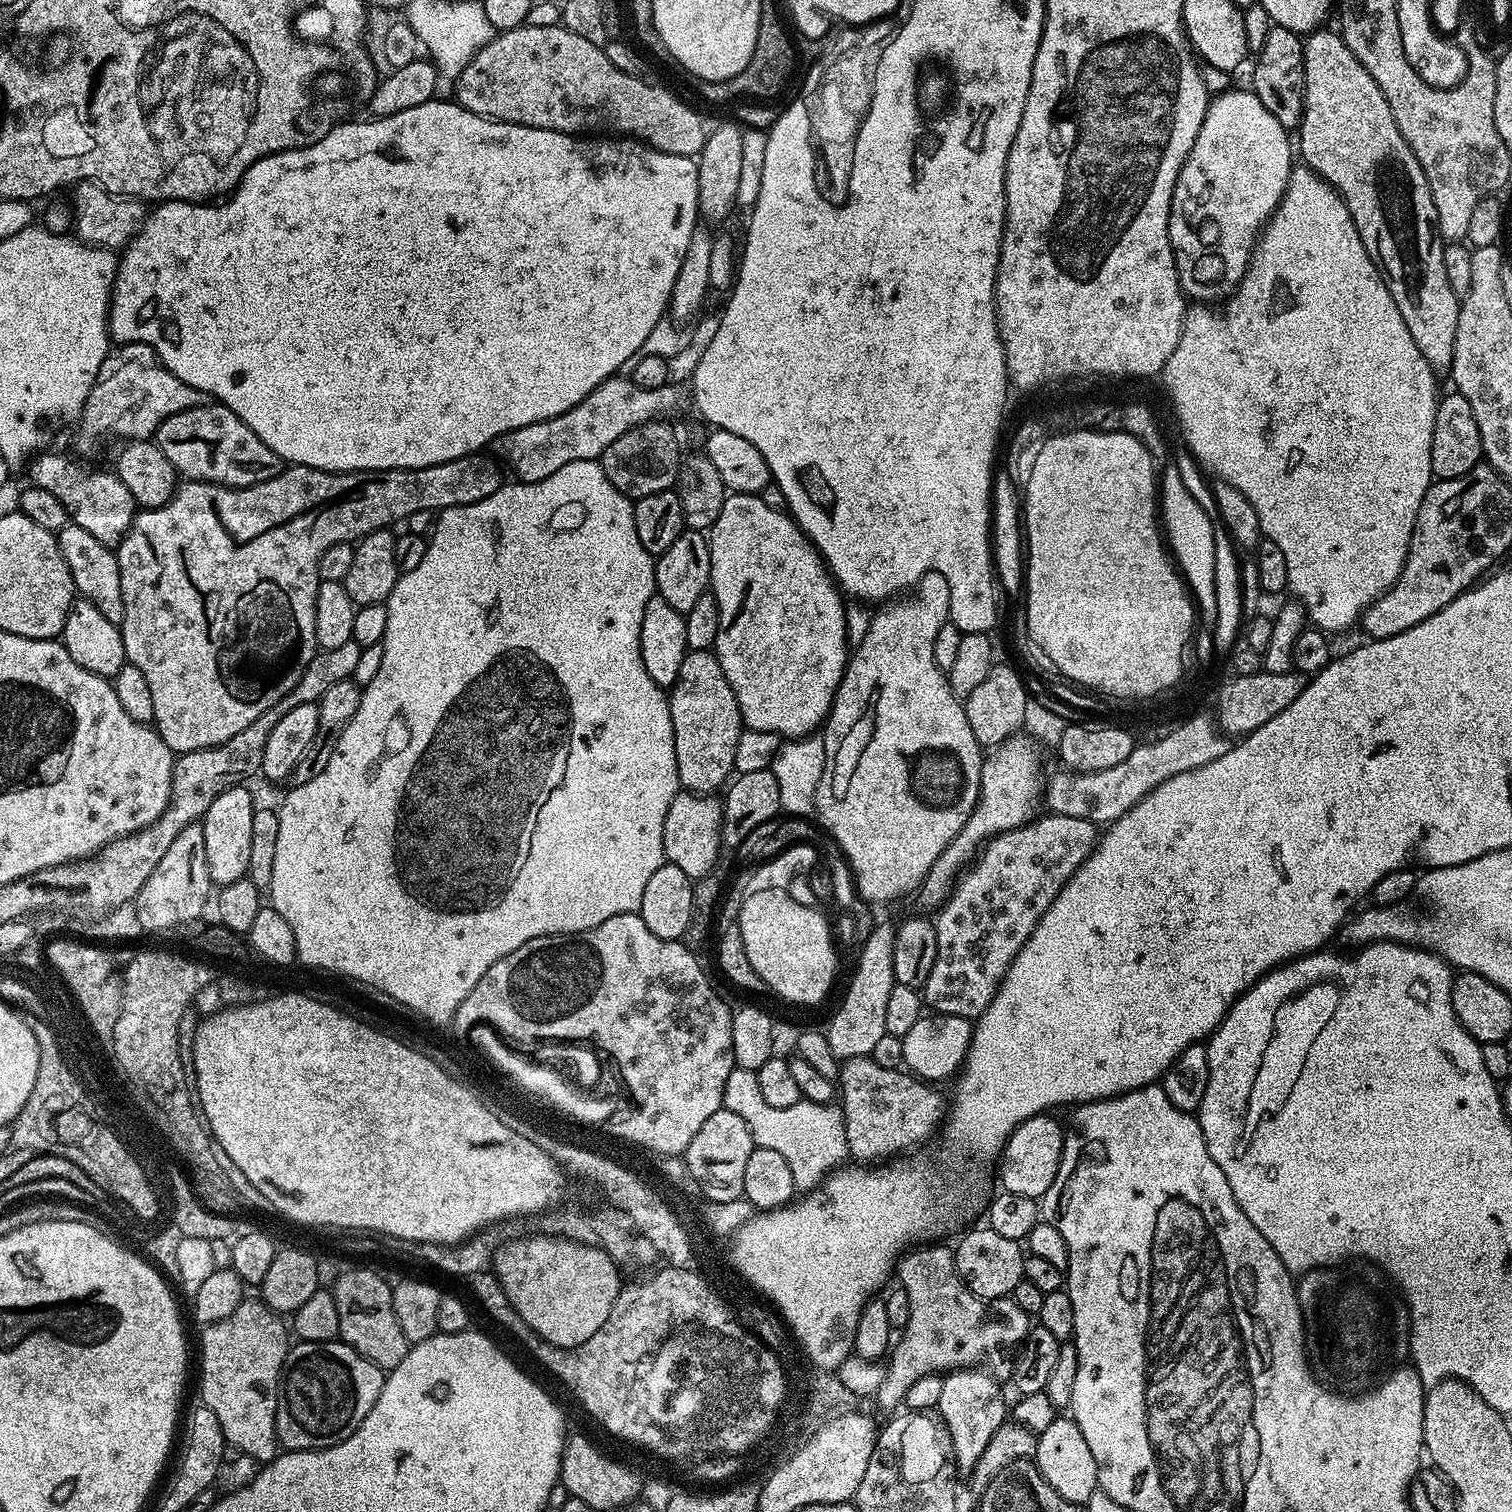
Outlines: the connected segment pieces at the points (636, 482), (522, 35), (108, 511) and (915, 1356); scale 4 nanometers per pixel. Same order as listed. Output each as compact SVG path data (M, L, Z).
M653 418L631 428L622 434L598 458L598 463L604 467L606 478L629 500L641 500L646 494L667 492L676 483L680 474L682 455L680 444L676 441L676 432L668 424L663 424L663 419Z
M560 24L527 25L500 32L480 49L457 77L454 100L487 120L569 134L615 134L620 138L638 140L666 154L699 157L706 135L703 118L674 93L656 84L647 84L645 80L623 73L610 62L601 45L586 42L582 34L574 34Z
M44 450L27 465L28 481L33 488L50 490L70 513L71 523L82 526L89 534L94 534L98 542L115 549L124 541L124 535L132 528L132 519L138 511L136 499L126 490L126 486L111 471L91 472L76 460L67 460L60 452Z
M936 1242L931 1246L913 1247L901 1255L894 1272L897 1277L900 1275L899 1287L904 1288L910 1298L910 1318L902 1329L904 1337L897 1344L895 1341L887 1357L889 1360L888 1364L886 1363L884 1381L880 1384L880 1391L876 1393L874 1400L884 1400L884 1404L892 1404L892 1400L895 1400L900 1404L906 1390L910 1390L910 1386L914 1386L918 1378L947 1374L953 1369L972 1370L983 1366L997 1378L1007 1377L1011 1373L1010 1353L1028 1337L1030 1318L1010 1298L984 1300L972 1293L956 1272L953 1253L951 1247L943 1248L940 1242Z

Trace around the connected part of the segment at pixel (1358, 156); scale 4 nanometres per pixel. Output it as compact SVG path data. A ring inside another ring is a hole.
M1317 30L1304 40L1304 113L1300 119L1298 156L1320 179L1332 185L1342 199L1350 218L1362 238L1362 246L1370 254L1410 330L1410 338L1418 346L1422 358L1437 374L1447 373L1454 358L1454 338L1458 334L1461 297L1450 290L1446 266L1442 266L1444 244L1436 231L1436 211L1430 186L1418 158L1410 150L1406 138L1390 114L1390 106L1374 78L1366 74L1366 66L1354 58L1339 31Z

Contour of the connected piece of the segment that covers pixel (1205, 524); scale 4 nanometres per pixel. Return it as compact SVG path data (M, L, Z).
M1168 466L1165 472L1163 469L1158 480L1158 496L1162 501L1162 524L1166 529L1166 540L1170 545L1171 555L1174 557L1191 595L1198 601L1199 611L1201 608L1204 612L1215 614L1218 605L1215 602L1214 521L1207 516L1206 510L1194 500L1190 491L1186 490L1182 484L1182 477L1174 466Z

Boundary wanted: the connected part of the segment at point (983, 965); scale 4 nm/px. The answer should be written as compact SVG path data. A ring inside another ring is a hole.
M1055 814L1042 816L993 836L956 877L952 893L935 913L938 954L934 958L934 966L930 966L930 978L926 978L922 989L923 1003L927 1007L929 1004L928 1008L933 1013L961 1015L972 1022L988 1009L1018 950L1022 950L1062 886L1068 883L1080 863L1096 847L1098 828L1091 820Z

